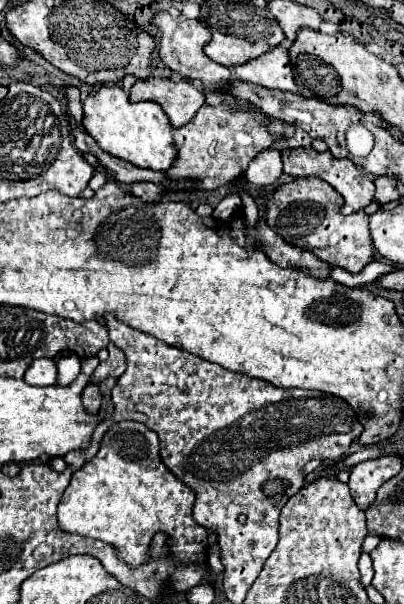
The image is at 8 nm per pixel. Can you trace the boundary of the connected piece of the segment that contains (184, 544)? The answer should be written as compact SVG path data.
M121 420L121 422L115 422L105 432L99 452L91 460L87 460L79 470L73 470L71 482L65 488L59 508L57 508L57 520L59 520L59 528L69 534L97 538L97 540L115 544L119 548L121 558L131 566L139 566L147 560L149 542L151 542L153 534L159 530L169 534L171 552L177 556L177 560L201 564L201 562L207 562L207 558L209 558L209 540L207 540L207 530L203 526L199 526L191 516L193 500L195 500L193 490L189 490L163 464L163 460L159 456L157 434L141 422Z

